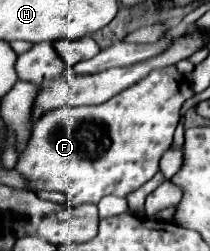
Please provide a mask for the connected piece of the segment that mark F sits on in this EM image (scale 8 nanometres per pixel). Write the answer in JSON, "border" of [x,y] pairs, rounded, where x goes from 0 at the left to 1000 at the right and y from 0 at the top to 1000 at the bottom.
{"border":[[[781,263],[771,279],[724,279],[695,311],[648,327],[629,351],[581,359],[514,406],[457,422],[238,438],[162,486],[152,542],[76,645],[76,677],[133,717],[133,749],[152,765],[305,765],[333,797],[333,821],[371,821],[400,805],[467,813],[467,797],[505,773],[600,781],[752,685],[752,645],[771,614],[810,590],[829,518],[857,486],[857,430],[905,382],[924,382],[924,367],[905,359],[905,335],[876,319],[848,271]]]}

